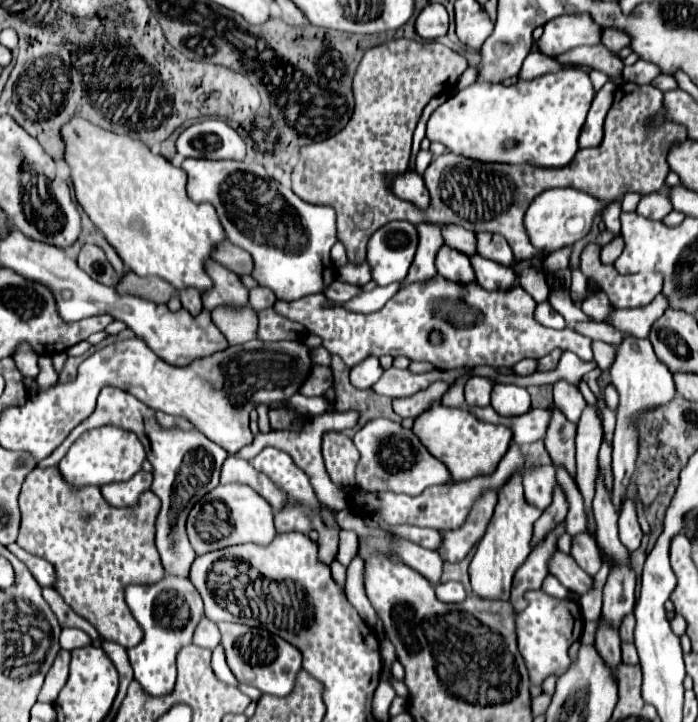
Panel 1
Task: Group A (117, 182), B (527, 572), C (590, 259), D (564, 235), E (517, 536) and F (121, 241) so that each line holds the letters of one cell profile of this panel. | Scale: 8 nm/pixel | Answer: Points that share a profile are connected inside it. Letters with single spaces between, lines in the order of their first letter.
A F
B
C
D
E

